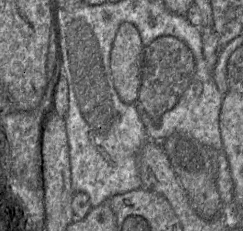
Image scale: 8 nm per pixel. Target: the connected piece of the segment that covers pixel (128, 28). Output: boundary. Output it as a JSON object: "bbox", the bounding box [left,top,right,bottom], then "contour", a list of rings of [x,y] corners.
{"bbox":[110,22,144,104],"contour":[[[123,22],[110,52],[110,69],[114,88],[127,104],[136,104],[141,87],[144,45],[134,24]]]}

